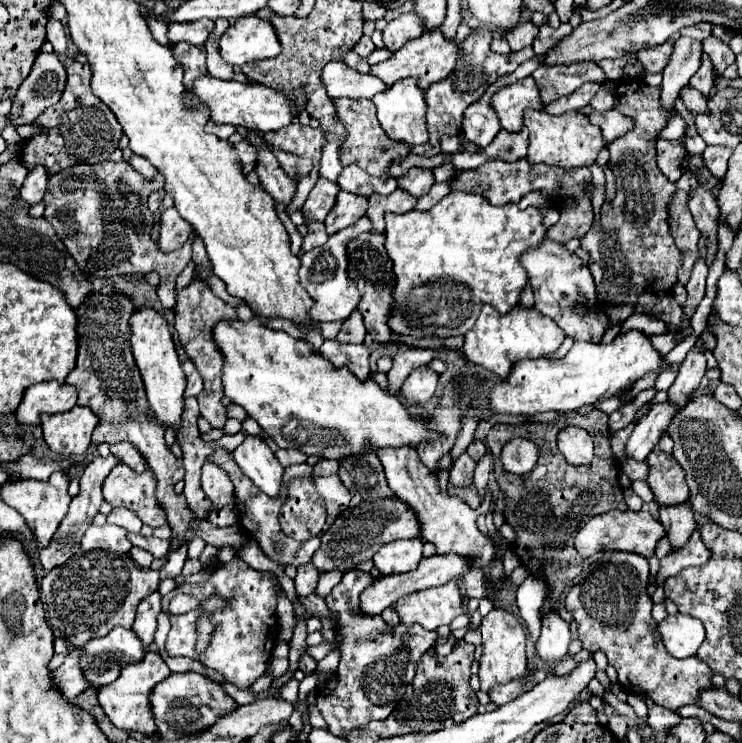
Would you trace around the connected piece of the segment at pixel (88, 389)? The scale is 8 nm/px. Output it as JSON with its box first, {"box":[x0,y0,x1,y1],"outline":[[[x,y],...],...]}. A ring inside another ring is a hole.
{"box":[66,292,244,554],"outline":[[[94,292],[92,296],[88,296],[88,300],[76,310],[76,314],[78,314],[78,342],[80,342],[80,348],[78,348],[78,362],[76,362],[76,368],[68,374],[68,378],[66,378],[66,382],[68,384],[72,384],[72,386],[76,386],[78,388],[78,404],[80,406],[88,406],[98,418],[100,418],[100,422],[98,422],[98,426],[96,426],[96,430],[94,430],[94,434],[92,434],[92,446],[100,446],[100,444],[116,444],[116,442],[130,442],[130,444],[134,444],[134,448],[144,456],[144,460],[146,460],[146,464],[148,464],[148,470],[152,470],[154,472],[154,476],[156,476],[156,500],[158,500],[158,504],[164,508],[164,512],[166,512],[166,518],[168,518],[168,524],[170,524],[170,528],[172,528],[172,540],[170,540],[170,550],[168,550],[168,554],[172,552],[172,550],[176,550],[178,546],[182,546],[182,544],[186,544],[186,542],[190,542],[190,540],[194,540],[194,538],[202,538],[206,544],[212,544],[212,546],[216,546],[216,548],[222,548],[222,546],[226,546],[226,544],[230,544],[234,550],[238,550],[240,548],[240,544],[242,544],[242,540],[244,540],[244,534],[240,532],[240,528],[238,526],[228,526],[228,528],[218,528],[218,526],[214,526],[210,520],[196,520],[194,518],[194,514],[192,514],[192,510],[188,508],[188,502],[186,502],[186,498],[184,496],[178,496],[176,492],[172,492],[172,488],[174,488],[174,484],[178,482],[178,480],[182,480],[184,478],[184,466],[182,466],[182,460],[180,458],[176,458],[172,452],[170,452],[170,448],[166,446],[166,442],[164,442],[164,428],[162,428],[162,424],[156,420],[156,416],[154,416],[154,412],[152,412],[152,408],[150,408],[150,404],[148,404],[148,400],[146,400],[146,394],[144,394],[144,382],[142,382],[142,378],[140,378],[140,372],[138,372],[138,368],[136,368],[136,362],[134,362],[134,356],[132,356],[132,350],[130,350],[130,328],[128,328],[128,320],[130,320],[130,316],[132,316],[132,312],[134,312],[134,304],[132,304],[132,300],[130,298],[126,298],[126,296],[120,296],[120,294],[116,294],[116,292]]]}

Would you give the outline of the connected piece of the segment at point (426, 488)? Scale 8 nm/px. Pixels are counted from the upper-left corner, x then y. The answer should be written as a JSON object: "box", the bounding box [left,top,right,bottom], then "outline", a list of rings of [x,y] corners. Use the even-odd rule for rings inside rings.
{"box":[376,446,494,568],"outline":[[[402,446],[402,448],[378,448],[376,456],[380,458],[384,466],[384,474],[388,480],[388,486],[392,492],[410,504],[416,514],[420,516],[422,524],[422,536],[426,542],[432,542],[438,548],[438,554],[446,552],[456,552],[460,556],[472,556],[476,568],[486,568],[492,562],[494,556],[494,544],[488,536],[484,536],[476,528],[476,518],[481,513],[489,511],[489,504],[492,500],[492,493],[488,490],[485,495],[485,501],[476,509],[472,510],[462,498],[452,496],[448,492],[442,492],[438,486],[438,472],[430,472],[418,458],[416,448]]]}

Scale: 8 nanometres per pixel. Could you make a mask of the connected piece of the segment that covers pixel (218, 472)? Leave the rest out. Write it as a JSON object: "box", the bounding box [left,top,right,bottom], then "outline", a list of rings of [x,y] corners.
{"box":[202,462,234,512],"outline":[[[204,462],[202,490],[210,498],[210,512],[218,512],[222,506],[234,500],[234,486],[228,480],[228,474],[212,462]]]}

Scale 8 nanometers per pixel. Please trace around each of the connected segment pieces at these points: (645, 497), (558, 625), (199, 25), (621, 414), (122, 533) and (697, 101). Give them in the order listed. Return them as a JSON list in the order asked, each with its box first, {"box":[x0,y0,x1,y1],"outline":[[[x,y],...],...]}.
[{"box":[632,482,654,502],"outline":[[[634,482],[632,490],[642,498],[642,502],[652,502],[654,500],[654,494],[652,494],[648,482]]]},{"box":[536,614,570,662],"outline":[[[542,614],[542,634],[536,644],[536,652],[544,662],[558,662],[568,654],[570,644],[570,624],[558,614]]]},{"box":[168,18,214,44],"outline":[[[200,18],[194,22],[184,22],[184,24],[170,24],[168,38],[172,42],[190,42],[190,44],[204,44],[214,28],[214,20],[210,18]]]},{"box":[608,388,656,433],"outline":[[[656,388],[642,390],[630,403],[609,415],[608,427],[611,433],[627,427],[634,419],[634,414],[643,405],[650,402],[656,394]]]},{"box":[82,524,130,554],"outline":[[[114,524],[90,526],[82,538],[82,552],[90,552],[98,548],[126,554],[130,550],[130,540],[126,538],[126,530]]]},{"box":[682,86,708,116],"outline":[[[686,86],[684,90],[682,90],[682,102],[684,102],[684,106],[686,106],[686,110],[688,112],[692,112],[694,116],[696,114],[708,114],[708,106],[706,106],[706,98],[704,96],[700,96],[700,92],[696,92],[694,88],[690,88],[690,86]]]}]

